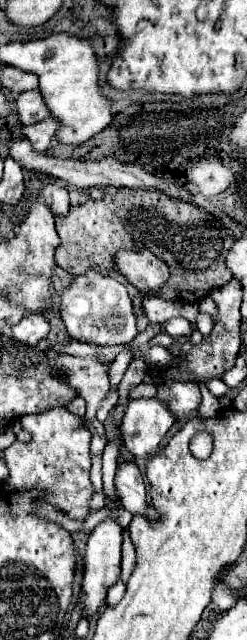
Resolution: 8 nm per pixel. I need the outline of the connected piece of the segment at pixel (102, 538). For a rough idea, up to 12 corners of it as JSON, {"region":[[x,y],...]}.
{"region":[[114,518],[88,538],[82,618],[120,578],[122,528]]}

